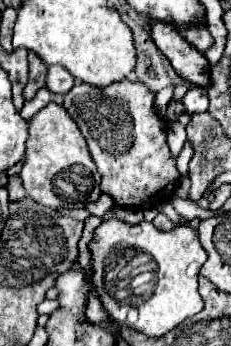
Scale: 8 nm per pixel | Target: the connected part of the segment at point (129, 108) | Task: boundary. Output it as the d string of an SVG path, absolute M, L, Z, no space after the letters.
M120 80L108 84L106 88L94 88L90 84L76 84L68 94L64 94L64 108L74 118L78 128L82 130L90 154L102 174L102 192L112 196L118 206L134 206L142 208L146 204L158 206L174 194L176 182L180 180L180 172L176 168L176 160L170 154L166 144L166 122L154 112L154 94L142 82Z

